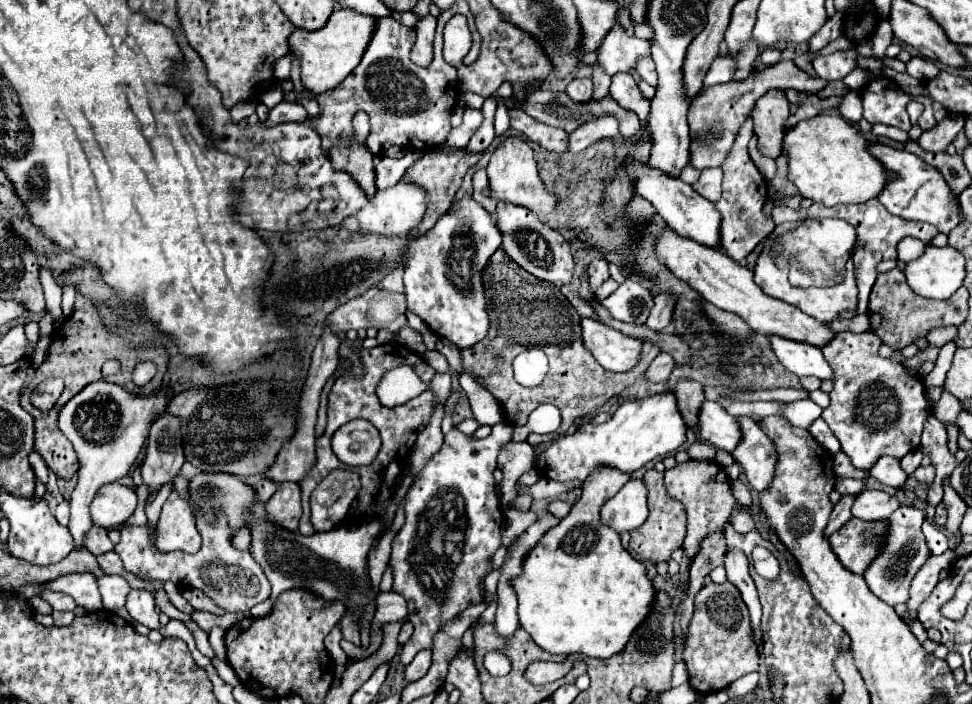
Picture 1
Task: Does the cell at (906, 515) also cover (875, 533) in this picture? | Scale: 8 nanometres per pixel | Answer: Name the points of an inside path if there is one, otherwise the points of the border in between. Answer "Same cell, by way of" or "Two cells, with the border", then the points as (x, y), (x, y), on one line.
Two cells, with the border (864, 575), (868, 566), (871, 566), (876, 561), (876, 558), (883, 553), (884, 546), (887, 545), (889, 530), (887, 519)

